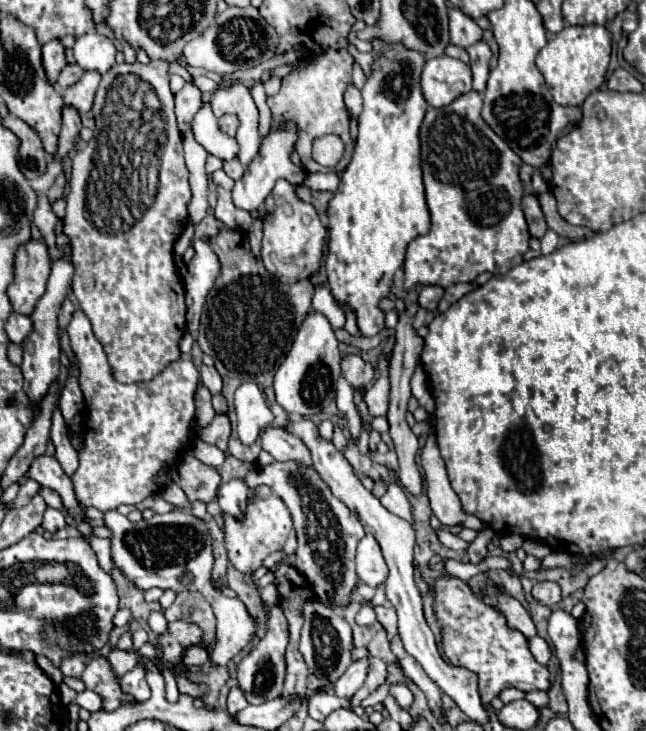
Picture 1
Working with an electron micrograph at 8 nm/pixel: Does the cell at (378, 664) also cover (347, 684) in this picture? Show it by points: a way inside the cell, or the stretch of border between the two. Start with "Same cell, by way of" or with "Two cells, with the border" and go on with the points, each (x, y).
Two cells, with the border (350, 699), (356, 694), (356, 691), (358, 691), (358, 689), (364, 684), (364, 681), (366, 680), (368, 670), (368, 662), (366, 658)

